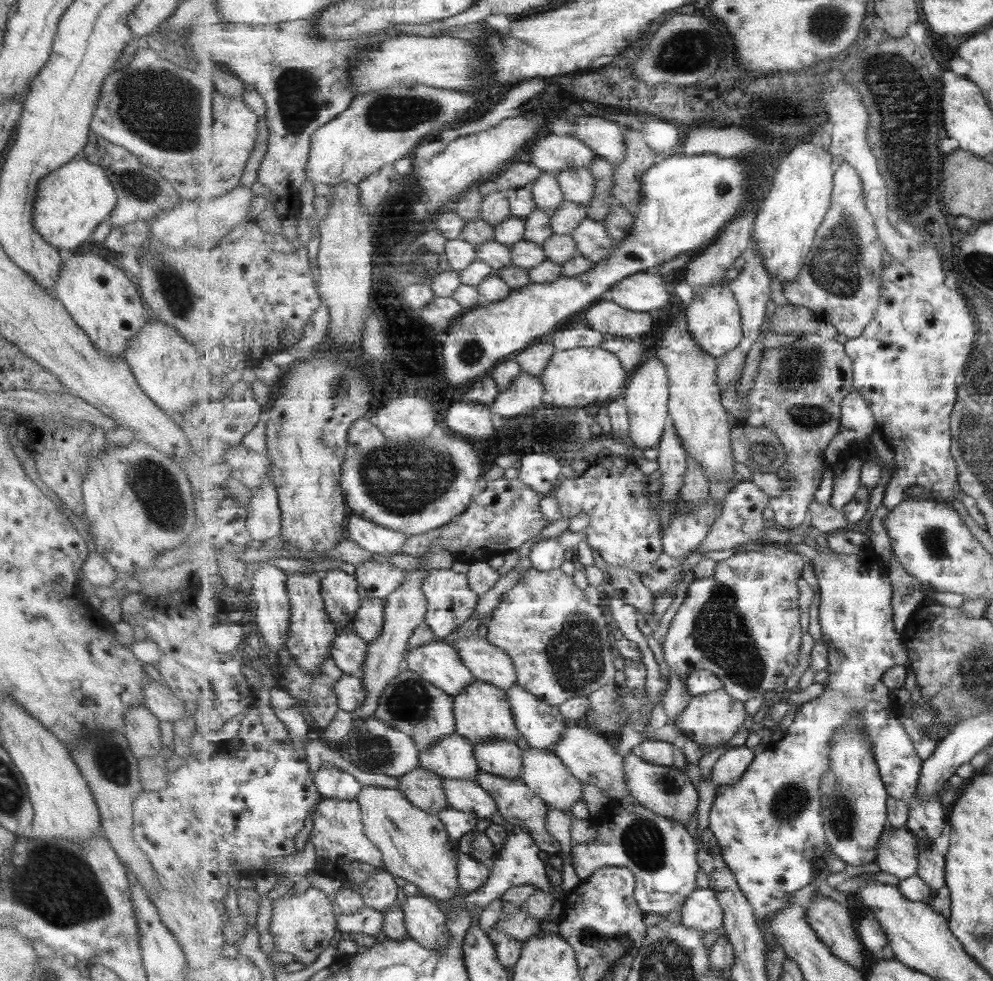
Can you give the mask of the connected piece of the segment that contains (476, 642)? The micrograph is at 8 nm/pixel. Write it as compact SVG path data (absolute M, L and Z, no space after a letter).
M481 636L457 639L453 646L465 666L479 681L489 683L507 692L518 684L517 668L512 656Z

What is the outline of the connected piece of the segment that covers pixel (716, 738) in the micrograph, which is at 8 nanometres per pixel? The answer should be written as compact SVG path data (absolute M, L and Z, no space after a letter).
M722 688L703 696L692 697L691 702L674 724L680 729L681 734L692 739L696 746L718 745L727 747L727 742L733 740L733 736L739 732L739 728L745 724L745 720L747 720L745 704L733 698Z

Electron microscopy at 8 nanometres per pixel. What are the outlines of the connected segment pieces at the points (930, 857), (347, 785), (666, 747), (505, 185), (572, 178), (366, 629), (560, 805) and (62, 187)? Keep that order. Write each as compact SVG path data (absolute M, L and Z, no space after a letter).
M918 838L919 870L918 875L933 890L933 898L946 885L946 855L940 854L933 847L932 838Z
M326 764L316 774L315 783L324 798L358 800L363 785L355 776L332 764Z
M647 740L637 745L633 753L643 757L643 760L661 766L671 766L681 770L689 770L692 767L684 757L683 750L679 750L675 744L661 742L661 740Z
M517 161L509 169L498 176L495 180L479 186L480 192L487 196L495 192L505 193L511 189L521 189L533 183L537 183L544 175L544 171L535 164Z
M589 167L567 169L556 174L566 201L589 206L595 199L595 176Z
M367 596L361 602L361 609L353 621L352 627L365 642L373 643L383 633L385 626L385 600Z
M531 747L523 757L521 780L550 808L572 810L578 800L583 800L584 784L555 753Z
M85 159L75 162L67 161L67 164L47 173L37 182L35 200L33 200L33 207L30 208L30 220L32 220L34 230L45 242L57 249L68 248L73 252L82 242L89 240L89 234L100 222L107 220L115 204L117 204L117 195L101 167Z

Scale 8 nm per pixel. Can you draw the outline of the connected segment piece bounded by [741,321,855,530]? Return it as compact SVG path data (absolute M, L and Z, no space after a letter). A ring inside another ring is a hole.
M821 321L814 334L801 336L797 342L792 342L792 338L789 338L789 346L764 348L753 386L747 396L741 399L746 416L745 424L773 430L786 446L788 462L785 469L791 472L791 476L783 478L785 494L777 498L770 497L774 519L785 530L793 530L807 522L810 504L814 501L813 494L821 484L821 472L826 461L824 450L840 432L845 397L855 390L854 362L846 352L846 346L835 340L837 334L839 331L831 323Z

